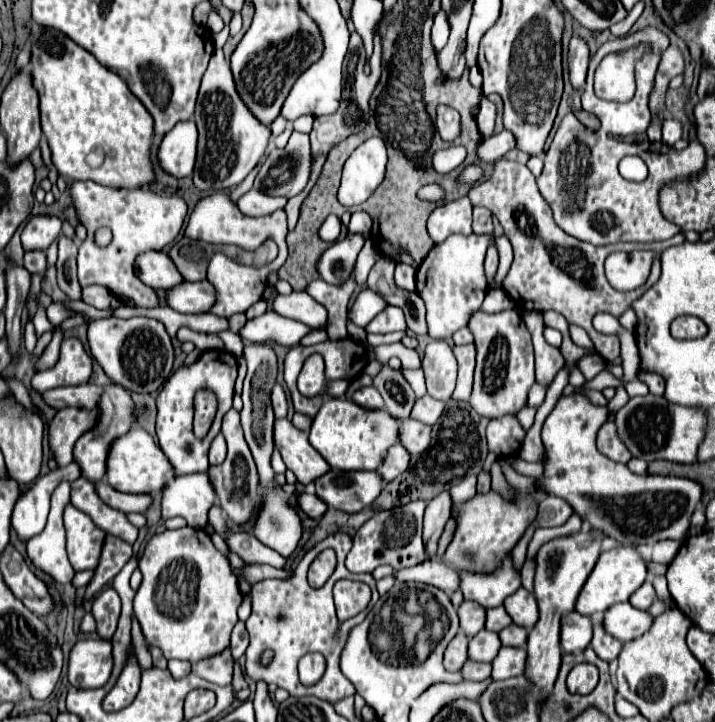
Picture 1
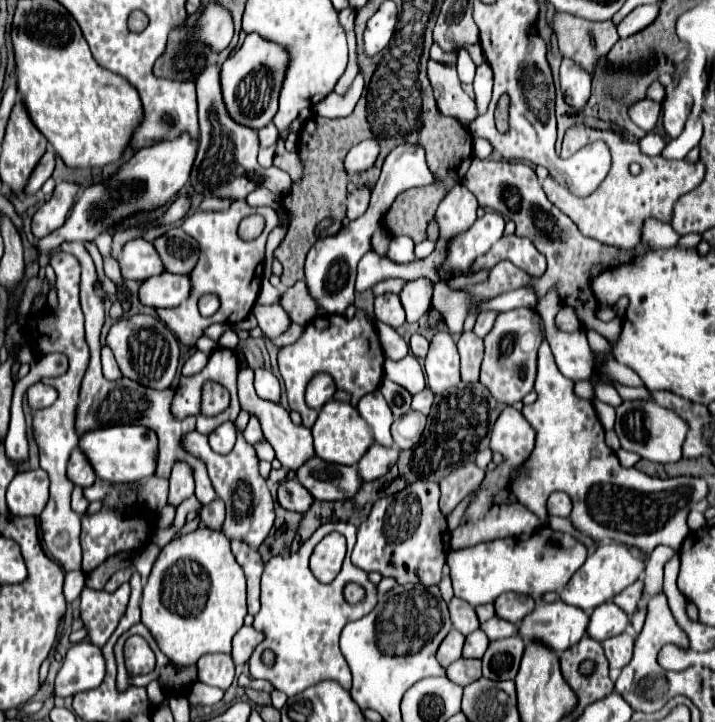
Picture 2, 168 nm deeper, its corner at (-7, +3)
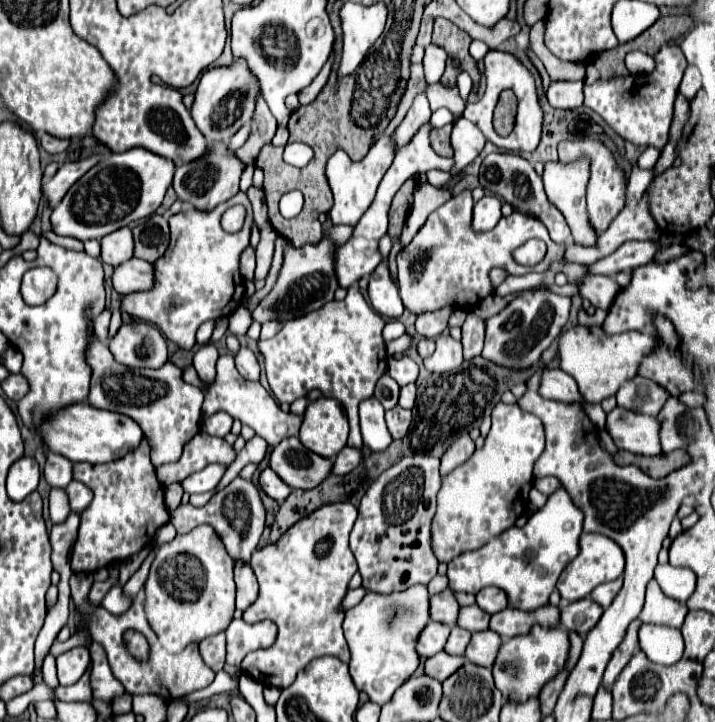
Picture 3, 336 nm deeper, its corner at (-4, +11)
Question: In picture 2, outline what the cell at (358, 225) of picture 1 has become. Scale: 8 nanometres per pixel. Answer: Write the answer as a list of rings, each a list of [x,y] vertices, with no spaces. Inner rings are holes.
[[[358,190],[354,196],[350,196],[348,206],[346,206],[346,218],[348,220],[356,220],[358,216],[362,216],[368,208],[370,202],[370,192],[368,190]]]

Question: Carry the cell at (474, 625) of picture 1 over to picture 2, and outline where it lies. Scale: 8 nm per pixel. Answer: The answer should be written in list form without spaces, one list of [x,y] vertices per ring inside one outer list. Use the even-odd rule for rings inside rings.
[[[452,598],[448,602],[448,610],[450,610],[450,620],[452,620],[452,626],[462,632],[464,636],[468,636],[470,632],[474,632],[478,628],[478,618],[476,618],[476,612],[470,604],[466,604],[464,600],[460,598]]]

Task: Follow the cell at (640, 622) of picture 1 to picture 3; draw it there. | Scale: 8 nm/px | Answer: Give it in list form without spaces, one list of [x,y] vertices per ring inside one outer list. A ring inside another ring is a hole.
[[[583,598],[577,602],[571,602],[563,608],[561,612],[561,624],[571,630],[577,632],[581,636],[585,636],[591,628],[595,628],[599,616],[603,616],[603,608],[599,608],[599,604],[595,604],[595,600]]]

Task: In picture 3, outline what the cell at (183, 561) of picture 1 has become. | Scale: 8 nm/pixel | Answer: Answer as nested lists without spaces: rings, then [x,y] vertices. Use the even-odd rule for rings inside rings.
[[[211,526],[177,534],[159,548],[145,582],[143,608],[153,632],[169,652],[181,652],[187,644],[227,630],[235,614],[233,560]]]

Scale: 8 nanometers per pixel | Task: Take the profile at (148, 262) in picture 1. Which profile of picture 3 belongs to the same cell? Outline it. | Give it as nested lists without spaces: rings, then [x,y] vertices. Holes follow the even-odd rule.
[[[121,228],[121,230],[115,230],[109,236],[101,238],[101,260],[111,264],[113,268],[117,264],[131,260],[133,250],[135,250],[135,242],[133,242],[131,228]]]

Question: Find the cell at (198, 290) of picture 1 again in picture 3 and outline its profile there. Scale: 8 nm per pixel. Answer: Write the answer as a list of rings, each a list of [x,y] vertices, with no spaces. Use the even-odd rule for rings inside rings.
[[[131,258],[129,262],[121,264],[113,272],[113,288],[123,294],[131,292],[147,292],[155,282],[155,268],[151,262]]]

